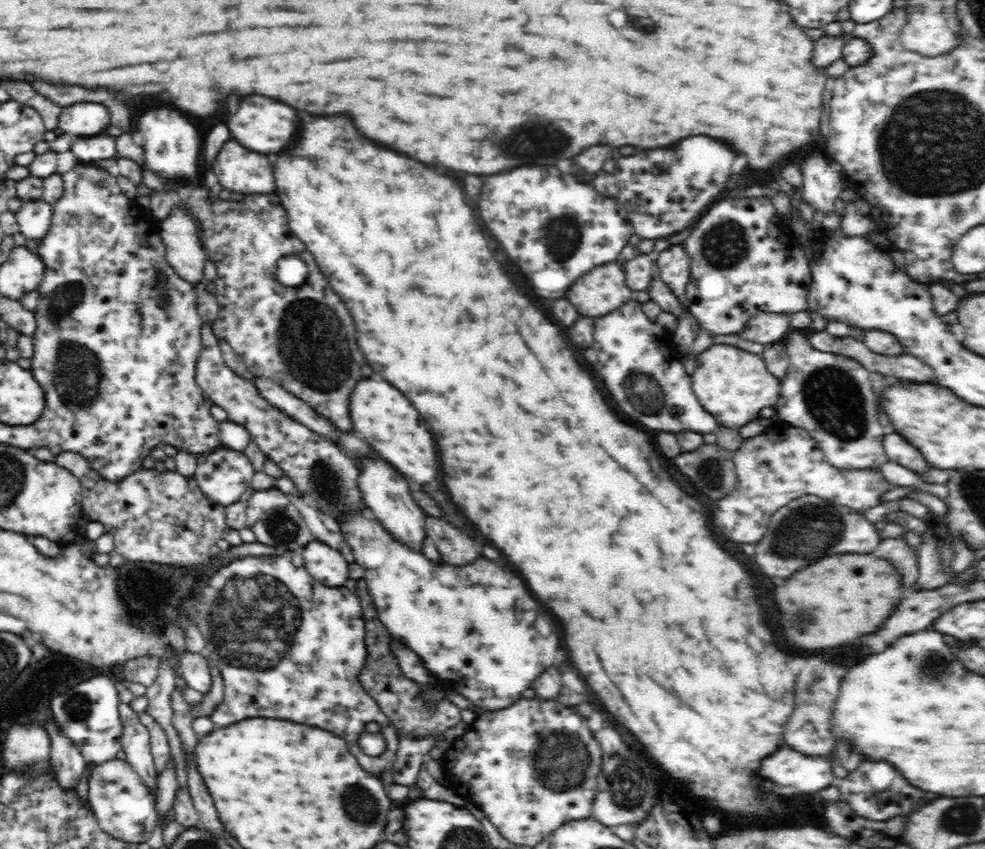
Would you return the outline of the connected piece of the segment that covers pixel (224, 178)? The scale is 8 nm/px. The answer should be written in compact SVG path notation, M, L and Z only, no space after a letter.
M234 140L222 146L212 164L212 171L223 188L231 192L244 195L276 193L268 158L250 152Z

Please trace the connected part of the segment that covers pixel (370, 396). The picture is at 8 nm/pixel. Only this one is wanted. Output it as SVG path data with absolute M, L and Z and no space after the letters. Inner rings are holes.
M362 380L358 382L358 390L354 390L354 402L350 402L350 416L354 422L354 430L364 436L364 440L382 454L390 464L398 466L408 478L418 484L428 484L438 476L438 456L434 438L420 420L414 406L402 396L402 392L390 388L384 380Z

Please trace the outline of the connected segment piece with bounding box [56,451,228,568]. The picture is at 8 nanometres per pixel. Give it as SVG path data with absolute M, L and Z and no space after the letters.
M62 451L62 454L56 456L56 463L77 475L82 487L83 514L105 526L105 532L113 536L115 552L127 560L194 568L198 564L208 562L212 556L210 548L217 544L228 527L224 516L225 507L206 497L195 479L186 477L180 471L160 474L156 470L136 470L122 479L112 480L102 478L88 459L74 451Z

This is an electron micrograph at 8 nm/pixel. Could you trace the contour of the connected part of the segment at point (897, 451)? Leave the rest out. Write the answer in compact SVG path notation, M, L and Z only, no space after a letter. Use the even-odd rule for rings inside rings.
M886 433L883 437L883 447L890 461L913 470L916 474L924 476L932 468L924 455L913 444L908 444L904 435Z

